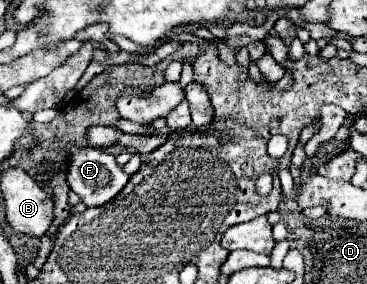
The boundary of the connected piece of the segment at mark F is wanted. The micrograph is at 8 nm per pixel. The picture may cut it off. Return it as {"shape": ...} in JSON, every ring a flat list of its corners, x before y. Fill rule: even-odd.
{"shape":[[66,146,68,152,68,184,70,188,82,198,82,202,86,206,102,206,106,202,110,202,128,182,128,174,124,174,124,170,116,164,114,156,102,152,102,150,94,150,94,148,78,148,78,146]]}

